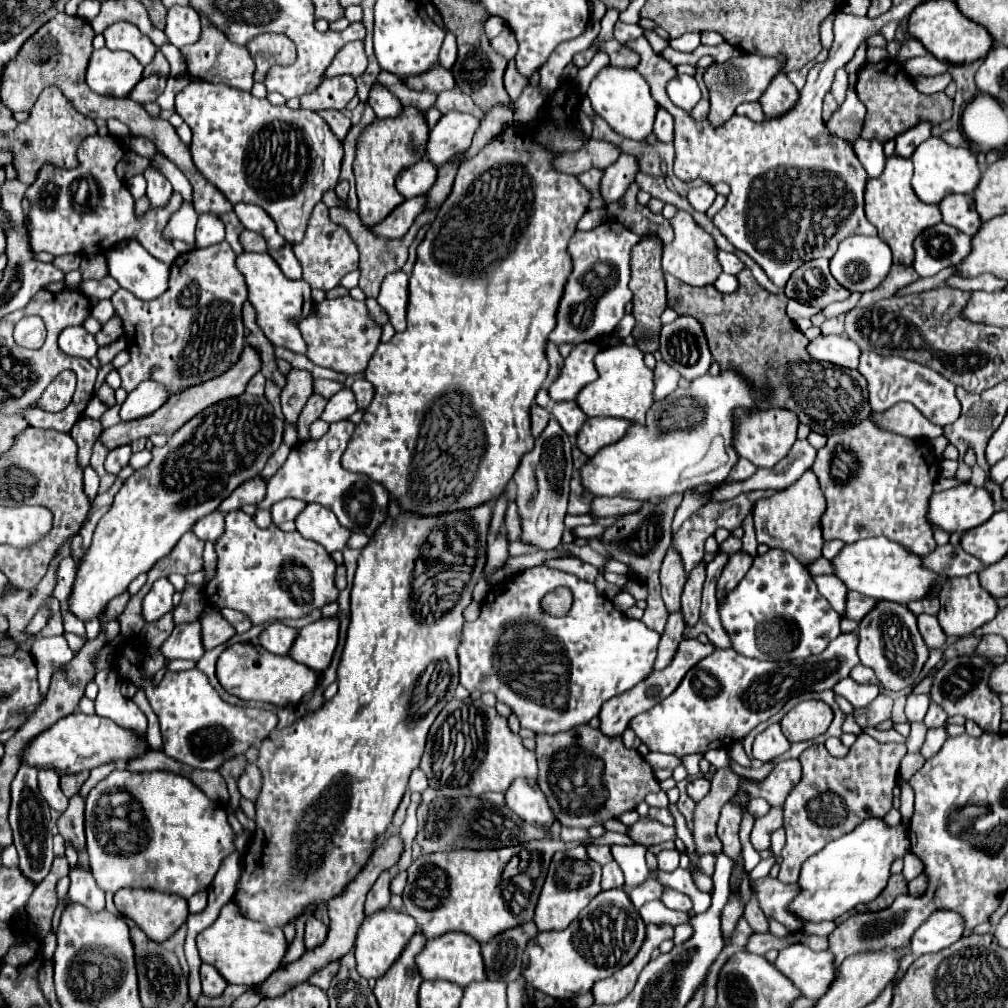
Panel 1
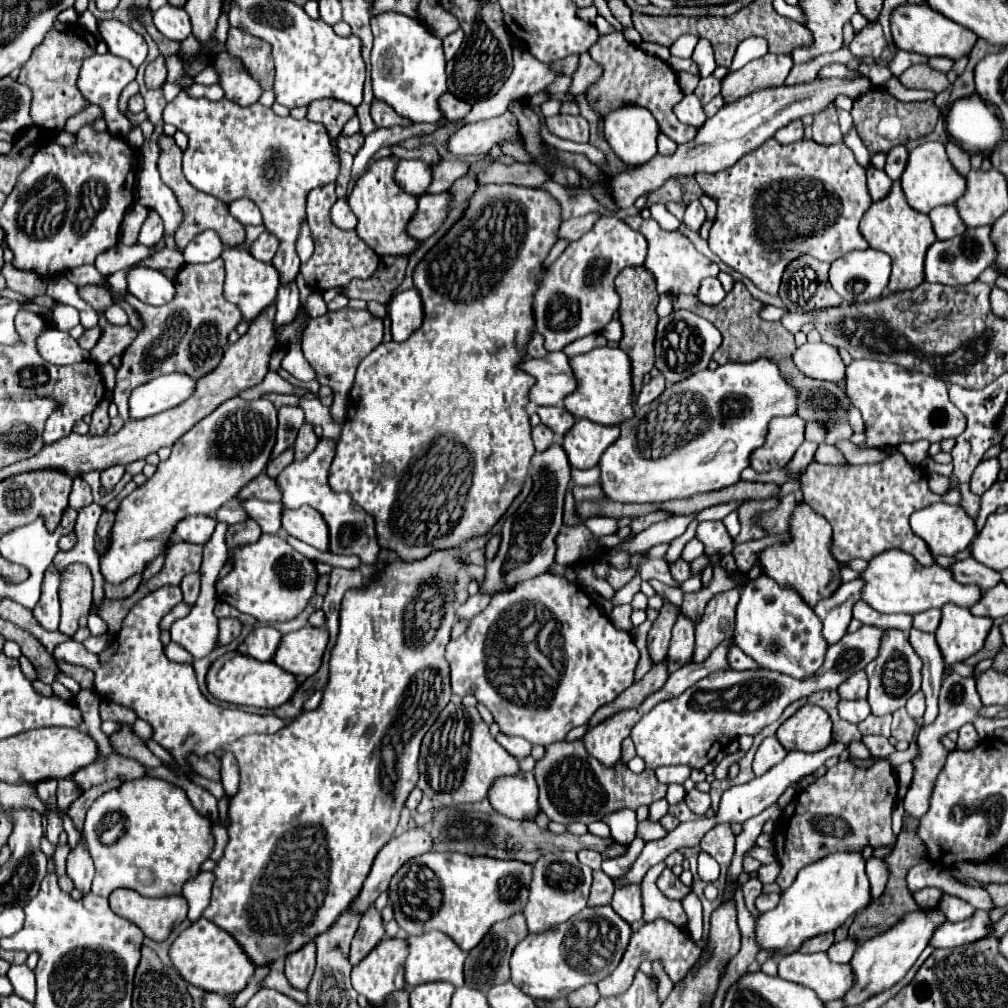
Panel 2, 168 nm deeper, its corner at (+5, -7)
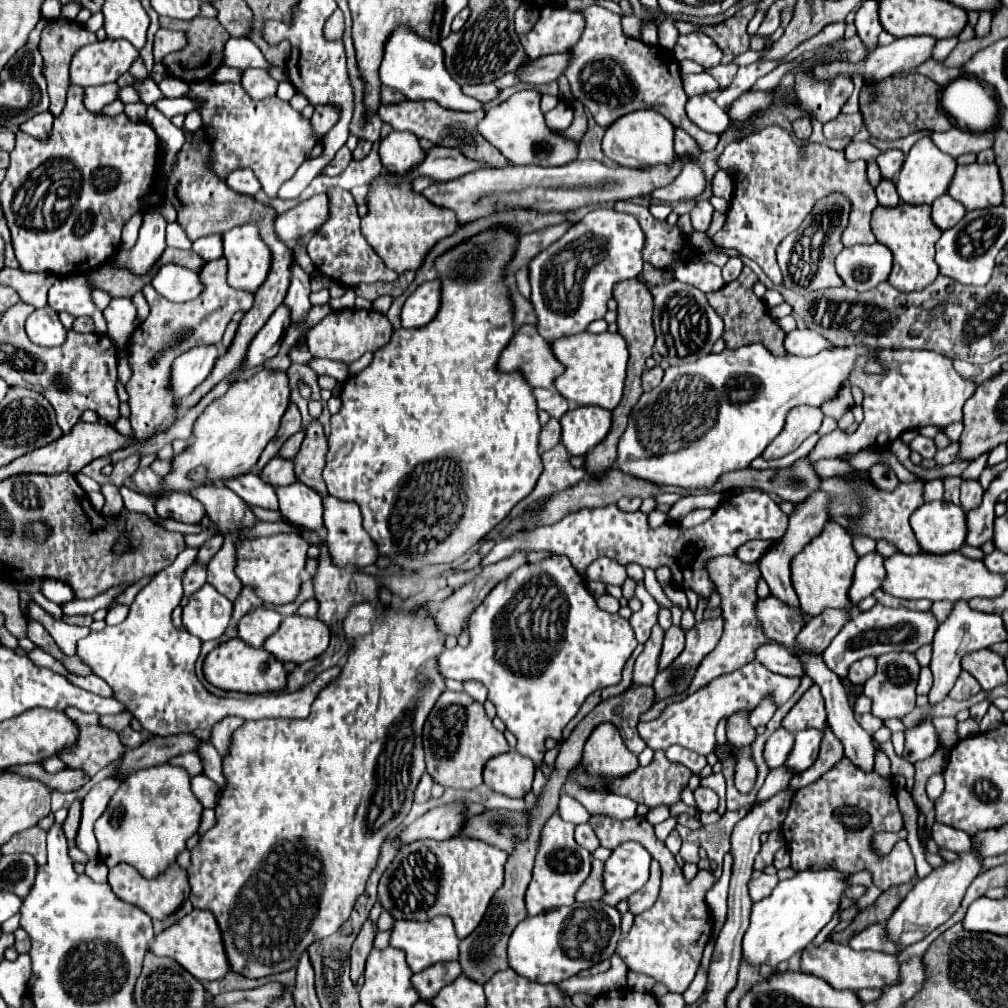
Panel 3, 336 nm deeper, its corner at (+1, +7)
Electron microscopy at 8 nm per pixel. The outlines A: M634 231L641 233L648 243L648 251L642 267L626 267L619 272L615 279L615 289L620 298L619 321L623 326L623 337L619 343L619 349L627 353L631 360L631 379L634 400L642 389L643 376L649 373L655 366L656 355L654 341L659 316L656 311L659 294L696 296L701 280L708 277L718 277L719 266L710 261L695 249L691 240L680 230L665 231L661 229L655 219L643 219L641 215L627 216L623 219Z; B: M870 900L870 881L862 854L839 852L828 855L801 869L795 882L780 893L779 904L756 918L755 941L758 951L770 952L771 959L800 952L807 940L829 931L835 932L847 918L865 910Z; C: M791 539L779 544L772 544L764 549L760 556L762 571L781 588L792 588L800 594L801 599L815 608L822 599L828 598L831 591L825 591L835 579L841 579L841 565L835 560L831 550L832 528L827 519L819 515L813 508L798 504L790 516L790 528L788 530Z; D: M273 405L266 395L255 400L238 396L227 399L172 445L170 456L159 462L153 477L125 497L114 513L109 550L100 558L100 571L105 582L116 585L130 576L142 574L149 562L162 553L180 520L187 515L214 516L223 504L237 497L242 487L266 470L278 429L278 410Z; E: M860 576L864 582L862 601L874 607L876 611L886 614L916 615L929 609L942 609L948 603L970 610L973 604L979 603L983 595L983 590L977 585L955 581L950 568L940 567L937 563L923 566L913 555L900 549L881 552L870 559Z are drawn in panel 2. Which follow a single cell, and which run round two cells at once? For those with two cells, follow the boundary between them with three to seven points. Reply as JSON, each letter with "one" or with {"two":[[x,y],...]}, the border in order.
{"A":{"two":[[644,266],[652,276],[655,290],[658,294]]},"B":"one","C":"one","D":"one","E":"one"}

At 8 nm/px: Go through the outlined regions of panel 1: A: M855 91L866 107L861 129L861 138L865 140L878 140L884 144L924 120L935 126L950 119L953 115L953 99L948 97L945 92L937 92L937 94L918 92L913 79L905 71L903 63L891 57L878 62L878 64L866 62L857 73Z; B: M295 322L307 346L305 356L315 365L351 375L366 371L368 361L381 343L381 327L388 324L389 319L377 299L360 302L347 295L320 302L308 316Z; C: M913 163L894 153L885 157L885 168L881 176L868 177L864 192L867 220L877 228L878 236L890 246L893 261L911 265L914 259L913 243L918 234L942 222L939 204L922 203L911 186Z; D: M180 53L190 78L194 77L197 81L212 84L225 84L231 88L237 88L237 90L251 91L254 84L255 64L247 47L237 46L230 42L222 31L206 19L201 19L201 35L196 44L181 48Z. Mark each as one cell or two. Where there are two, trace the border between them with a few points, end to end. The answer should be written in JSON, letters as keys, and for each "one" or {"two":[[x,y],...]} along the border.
{"A":"one","B":{"two":[[365,301],[369,316],[380,327]]},"C":"one","D":"one"}

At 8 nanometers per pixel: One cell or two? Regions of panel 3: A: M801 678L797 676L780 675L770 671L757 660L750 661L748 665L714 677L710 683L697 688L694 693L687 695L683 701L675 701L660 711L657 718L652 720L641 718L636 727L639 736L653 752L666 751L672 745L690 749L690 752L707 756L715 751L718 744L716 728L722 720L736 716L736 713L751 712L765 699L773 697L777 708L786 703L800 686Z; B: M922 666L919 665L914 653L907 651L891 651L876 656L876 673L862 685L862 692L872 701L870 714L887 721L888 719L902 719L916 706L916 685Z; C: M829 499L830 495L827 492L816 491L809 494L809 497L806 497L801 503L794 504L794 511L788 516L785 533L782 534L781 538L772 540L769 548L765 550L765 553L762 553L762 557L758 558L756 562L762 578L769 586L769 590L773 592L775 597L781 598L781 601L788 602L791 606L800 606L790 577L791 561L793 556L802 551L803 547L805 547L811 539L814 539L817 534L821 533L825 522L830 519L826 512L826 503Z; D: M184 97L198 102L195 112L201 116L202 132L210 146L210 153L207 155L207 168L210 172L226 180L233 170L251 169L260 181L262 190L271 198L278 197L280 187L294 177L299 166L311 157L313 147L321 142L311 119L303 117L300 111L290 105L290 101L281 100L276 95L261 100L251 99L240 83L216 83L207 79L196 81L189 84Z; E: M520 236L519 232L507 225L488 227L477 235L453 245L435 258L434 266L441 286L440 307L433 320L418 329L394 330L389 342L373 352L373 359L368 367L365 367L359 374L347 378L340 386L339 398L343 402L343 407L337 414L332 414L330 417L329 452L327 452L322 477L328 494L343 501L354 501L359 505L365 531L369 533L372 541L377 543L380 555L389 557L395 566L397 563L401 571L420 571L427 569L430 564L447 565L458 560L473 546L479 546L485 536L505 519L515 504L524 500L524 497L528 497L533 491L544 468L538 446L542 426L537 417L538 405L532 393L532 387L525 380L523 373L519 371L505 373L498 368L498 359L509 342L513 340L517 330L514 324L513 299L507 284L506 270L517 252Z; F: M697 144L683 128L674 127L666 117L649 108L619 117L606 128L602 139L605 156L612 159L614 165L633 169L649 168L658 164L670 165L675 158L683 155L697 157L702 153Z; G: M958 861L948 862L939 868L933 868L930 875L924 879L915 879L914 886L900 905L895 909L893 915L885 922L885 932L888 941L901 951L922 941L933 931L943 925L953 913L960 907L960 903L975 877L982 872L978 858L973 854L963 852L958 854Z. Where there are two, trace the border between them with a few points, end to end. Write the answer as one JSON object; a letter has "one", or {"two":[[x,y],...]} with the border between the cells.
{"A":"one","B":"one","C":"one","D":"one","E":"one","F":{"two":[[676,128],[673,131],[673,150],[678,155]]},"G":"one"}

